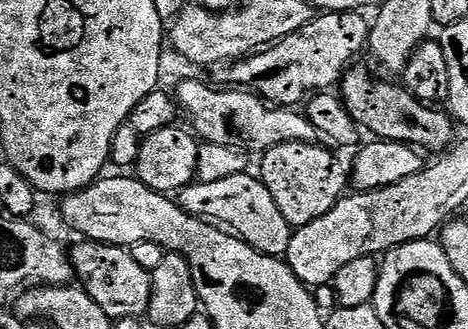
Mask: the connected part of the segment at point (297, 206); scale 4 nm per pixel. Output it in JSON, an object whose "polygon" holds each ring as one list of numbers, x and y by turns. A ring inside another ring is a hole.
{"polygon":[[317,141,281,142,261,155,261,182,294,228,325,216,348,190,347,163,342,163,332,151,318,145]]}

